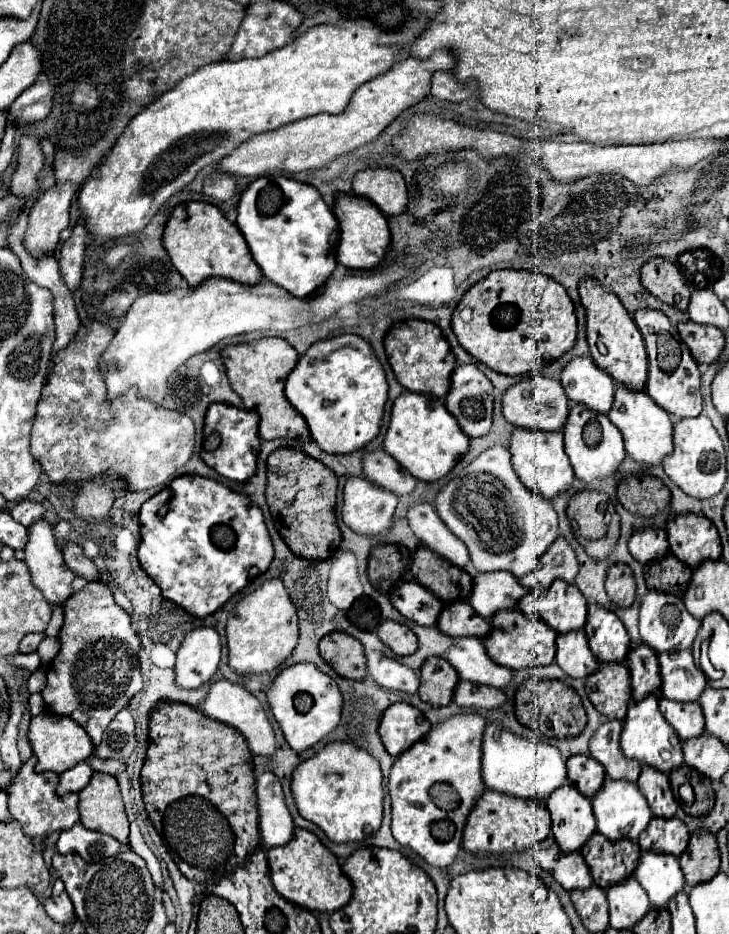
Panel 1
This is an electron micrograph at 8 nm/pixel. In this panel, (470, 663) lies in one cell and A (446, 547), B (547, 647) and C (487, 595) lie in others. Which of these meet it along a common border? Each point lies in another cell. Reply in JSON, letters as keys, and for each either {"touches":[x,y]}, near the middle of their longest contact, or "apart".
{"A":"apart","B":{"touches":[492,659]},"C":"apart"}

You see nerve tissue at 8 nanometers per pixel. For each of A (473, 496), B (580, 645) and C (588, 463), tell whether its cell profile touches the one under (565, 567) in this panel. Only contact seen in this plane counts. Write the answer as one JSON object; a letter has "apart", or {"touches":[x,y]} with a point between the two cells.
{"A":{"touches":[544,553]},"B":"apart","C":"apart"}

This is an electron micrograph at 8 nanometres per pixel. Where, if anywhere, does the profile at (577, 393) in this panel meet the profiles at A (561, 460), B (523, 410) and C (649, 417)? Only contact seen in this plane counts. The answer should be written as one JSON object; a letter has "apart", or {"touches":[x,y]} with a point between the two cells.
{"A":"apart","B":{"touches":[564,391]},"C":{"touches":[613,399]}}

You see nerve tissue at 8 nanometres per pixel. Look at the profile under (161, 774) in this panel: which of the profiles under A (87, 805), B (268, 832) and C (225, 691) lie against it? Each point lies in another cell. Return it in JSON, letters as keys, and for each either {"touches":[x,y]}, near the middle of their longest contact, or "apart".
{"A":"apart","B":{"touches":[257,810]},"C":{"touches":[230,726]}}

